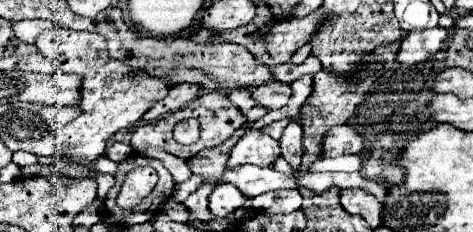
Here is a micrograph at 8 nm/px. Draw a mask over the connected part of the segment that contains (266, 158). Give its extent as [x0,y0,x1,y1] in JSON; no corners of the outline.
[227,129,279,167]

